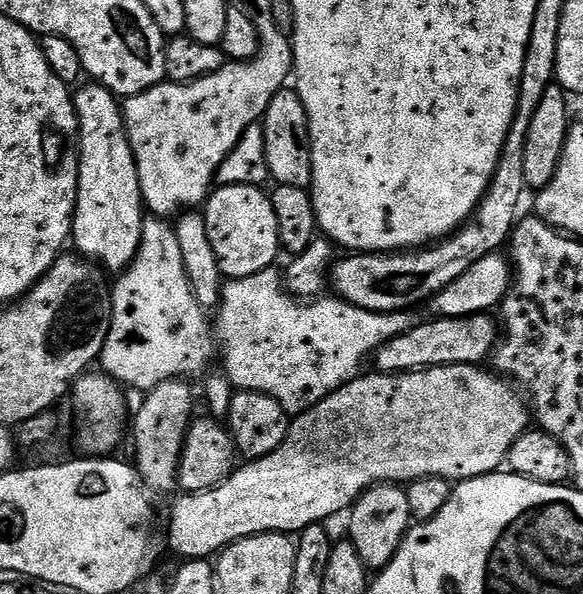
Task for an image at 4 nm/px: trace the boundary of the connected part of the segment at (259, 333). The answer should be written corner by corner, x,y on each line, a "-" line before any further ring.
271,266
251,276
230,280
223,289
216,315
218,328
226,339
226,360
234,367
233,387
248,392
267,392
291,413
301,414
307,408
314,408
325,396
331,396
351,380
357,380
358,367
365,362
366,356
373,357
383,344
414,328
416,317
410,310
373,312
341,298
314,298
303,302
288,291
283,273
276,269

